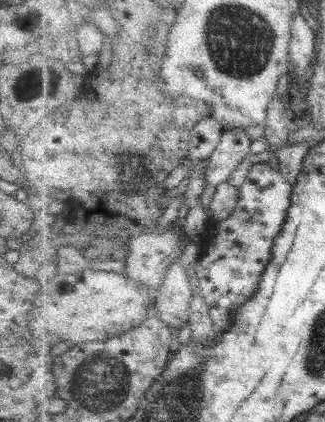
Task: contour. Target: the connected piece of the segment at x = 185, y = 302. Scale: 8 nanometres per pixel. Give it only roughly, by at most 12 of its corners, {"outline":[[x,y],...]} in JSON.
{"outline":[[170,264],[155,308],[168,327],[188,324],[190,273]]}

